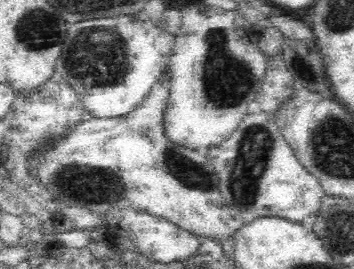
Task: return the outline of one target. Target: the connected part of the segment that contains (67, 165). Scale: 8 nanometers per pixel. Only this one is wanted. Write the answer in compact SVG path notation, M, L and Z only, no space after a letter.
M166 72L149 96L137 108L118 118L104 118L82 115L82 118L63 129L63 134L55 134L41 150L35 150L27 160L26 169L32 180L36 180L35 189L44 194L53 192L65 204L79 204L93 212L105 212L111 204L117 209L143 208L151 214L160 214L185 230L196 231L201 236L221 238L228 244L236 230L246 223L246 218L231 222L231 216L221 220L221 208L217 208L222 199L219 190L219 177L209 164L208 154L204 150L179 144L164 129L165 111L168 105L169 83Z

